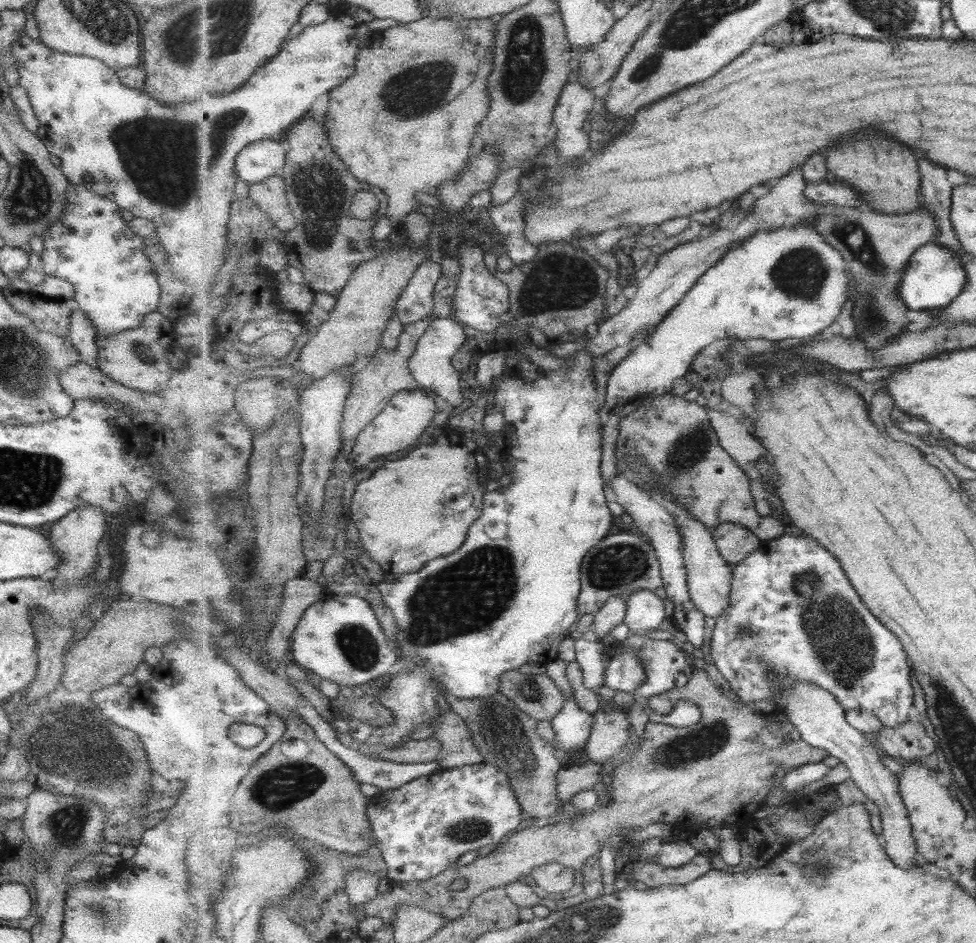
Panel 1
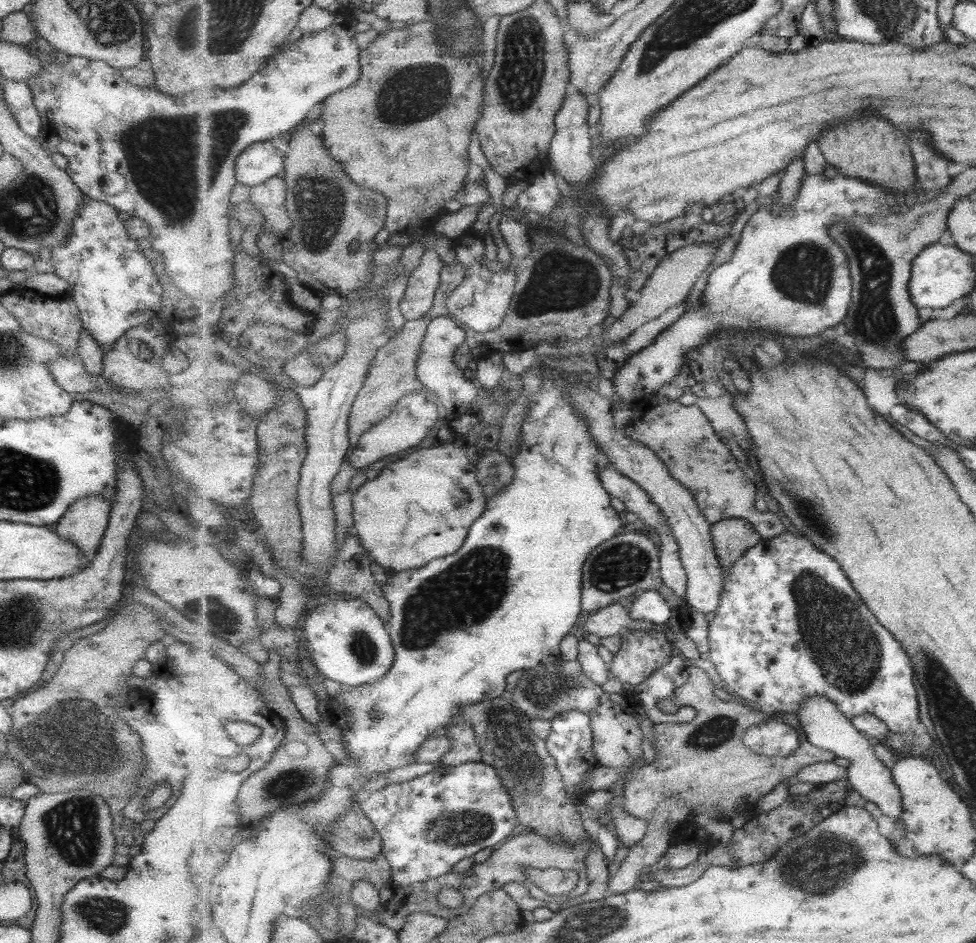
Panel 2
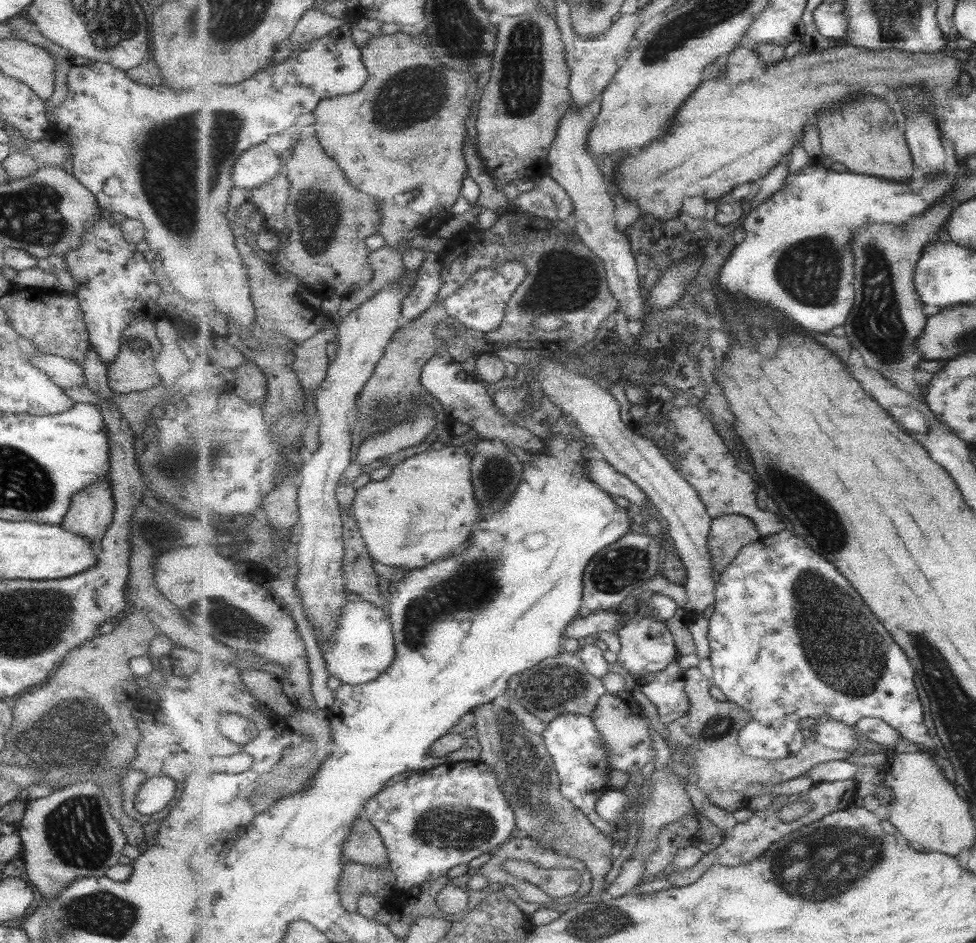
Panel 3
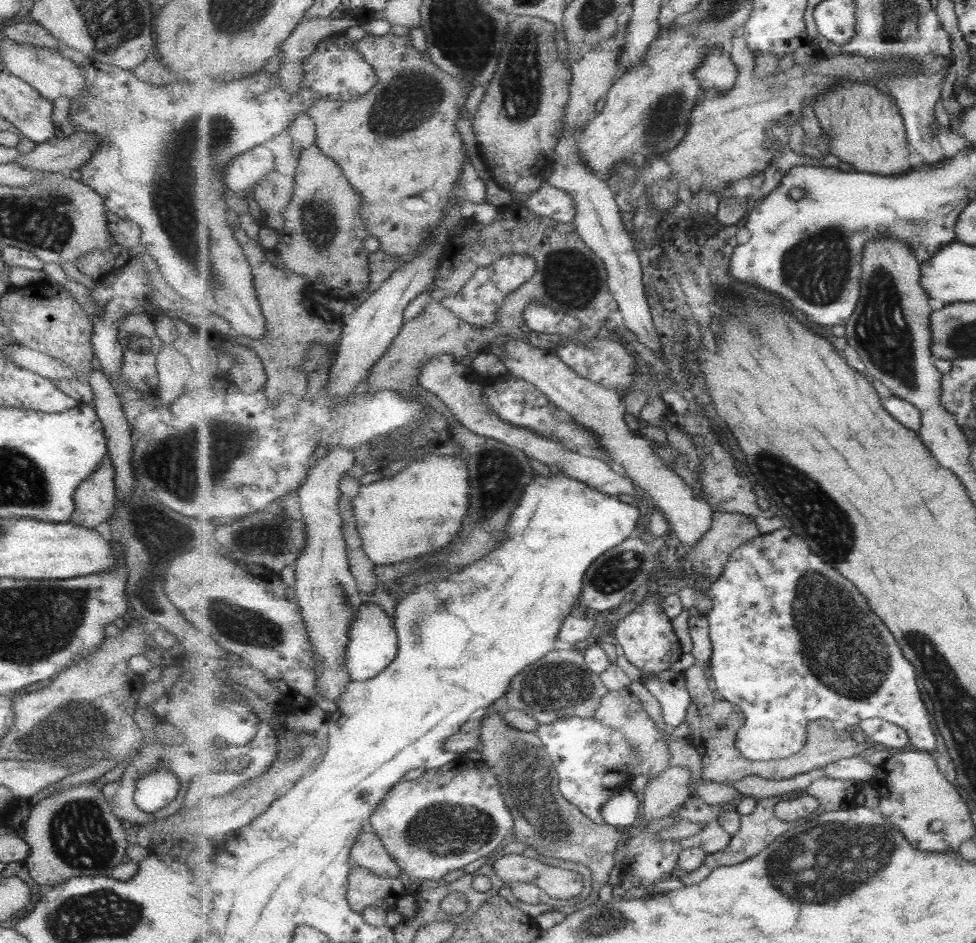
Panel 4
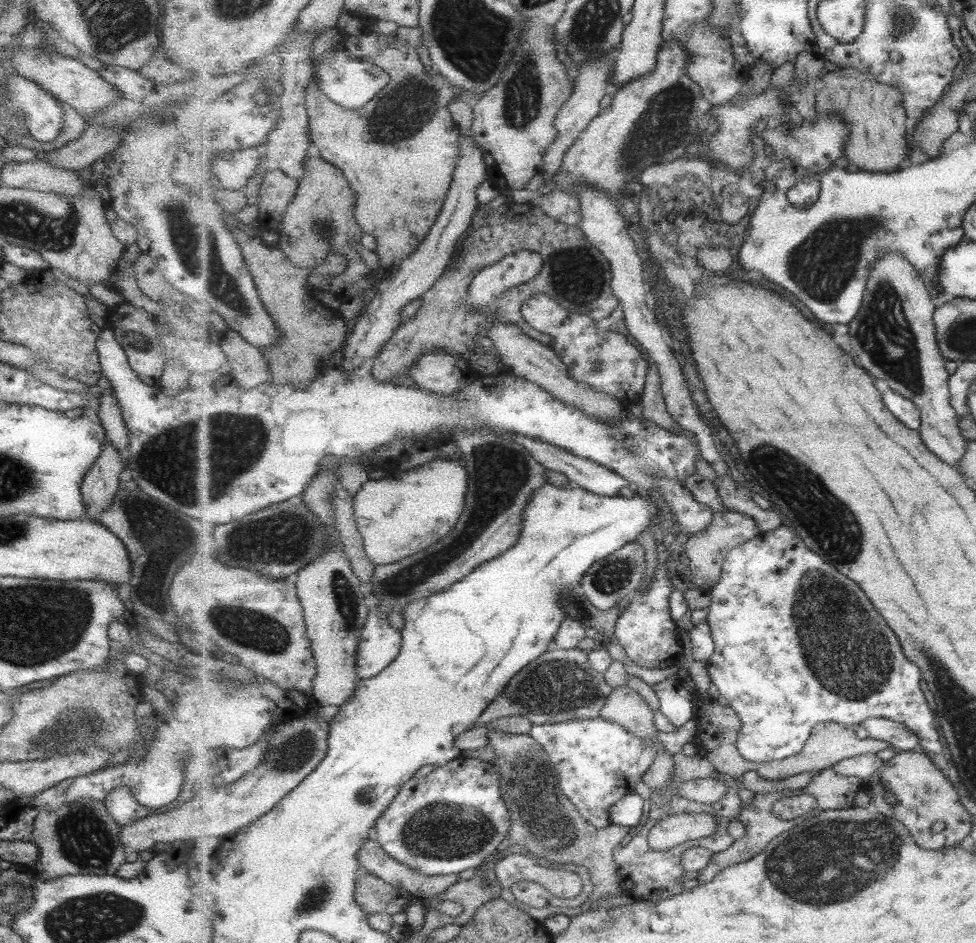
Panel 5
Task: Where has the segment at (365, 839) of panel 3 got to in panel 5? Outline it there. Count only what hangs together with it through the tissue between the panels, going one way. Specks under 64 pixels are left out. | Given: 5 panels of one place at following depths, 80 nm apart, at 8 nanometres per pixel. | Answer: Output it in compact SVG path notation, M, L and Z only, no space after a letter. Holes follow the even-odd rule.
M367 840L358 852L358 861L364 872L386 880L393 886L407 889L413 895L425 900L440 895L460 880L458 875L421 874L410 866L395 860L379 841Z

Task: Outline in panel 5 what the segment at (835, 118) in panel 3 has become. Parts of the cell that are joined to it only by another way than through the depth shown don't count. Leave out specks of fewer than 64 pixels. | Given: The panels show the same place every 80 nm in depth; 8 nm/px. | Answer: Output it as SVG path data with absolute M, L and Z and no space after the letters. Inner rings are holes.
M827 61L825 71L823 72L823 86L818 92L816 110L821 112L821 115L833 115L839 113L843 119L850 124L851 138L849 144L845 148L845 154L849 162L853 162L860 170L871 172L893 172L906 166L909 151L907 146L907 122L908 113L905 112L903 93L889 84L877 81L877 78L869 76L867 80L849 79L849 76L841 76L837 74L837 70L841 70L845 66L840 66L833 61Z

